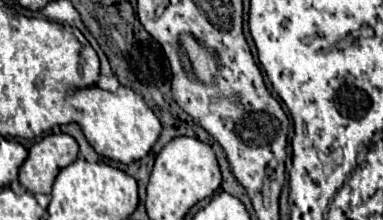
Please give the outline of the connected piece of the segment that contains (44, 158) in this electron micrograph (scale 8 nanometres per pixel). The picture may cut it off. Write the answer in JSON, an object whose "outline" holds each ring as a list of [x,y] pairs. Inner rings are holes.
{"outline":[[[48,134],[36,142],[20,166],[20,184],[32,194],[50,194],[54,178],[78,156],[78,142],[70,134]]]}

